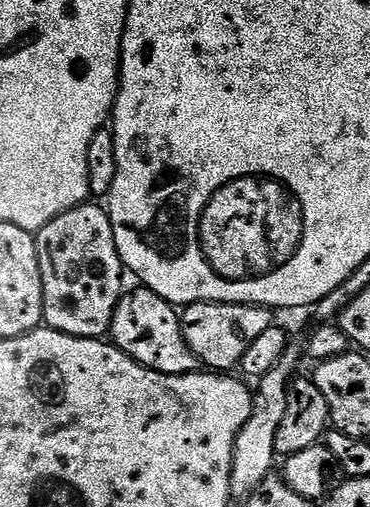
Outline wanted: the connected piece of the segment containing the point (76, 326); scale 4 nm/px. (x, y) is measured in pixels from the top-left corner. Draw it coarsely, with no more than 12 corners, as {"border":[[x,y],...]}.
{"border":[[110,213],[35,235],[47,328],[102,338],[124,295]]}

